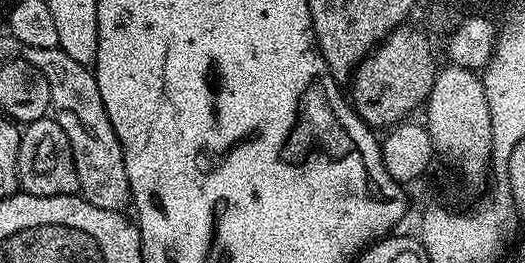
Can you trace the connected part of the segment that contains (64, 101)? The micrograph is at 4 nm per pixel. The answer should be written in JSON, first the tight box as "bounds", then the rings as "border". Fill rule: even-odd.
{"bounds":[23,46,133,211],"border":[[[60,46],[55,48],[24,47],[23,57],[47,80],[49,105],[52,117],[67,134],[78,173],[80,197],[95,204],[95,208],[124,211],[133,201],[131,184],[127,180],[127,164],[123,160],[123,148],[115,128],[111,128],[111,116],[103,108],[103,96],[99,96],[97,75],[90,67],[71,60]],[[126,206],[126,207],[125,207]]]}

